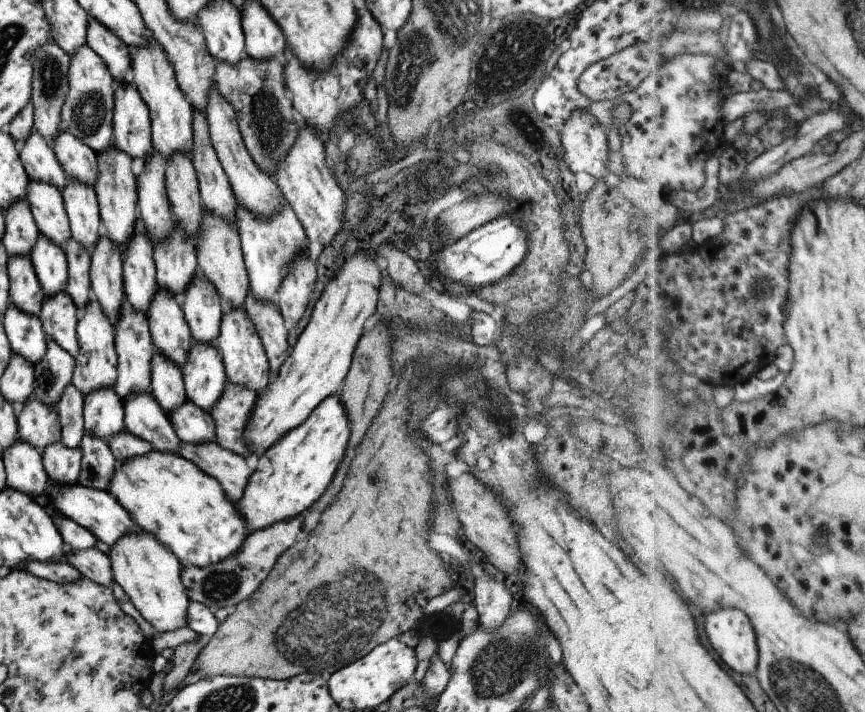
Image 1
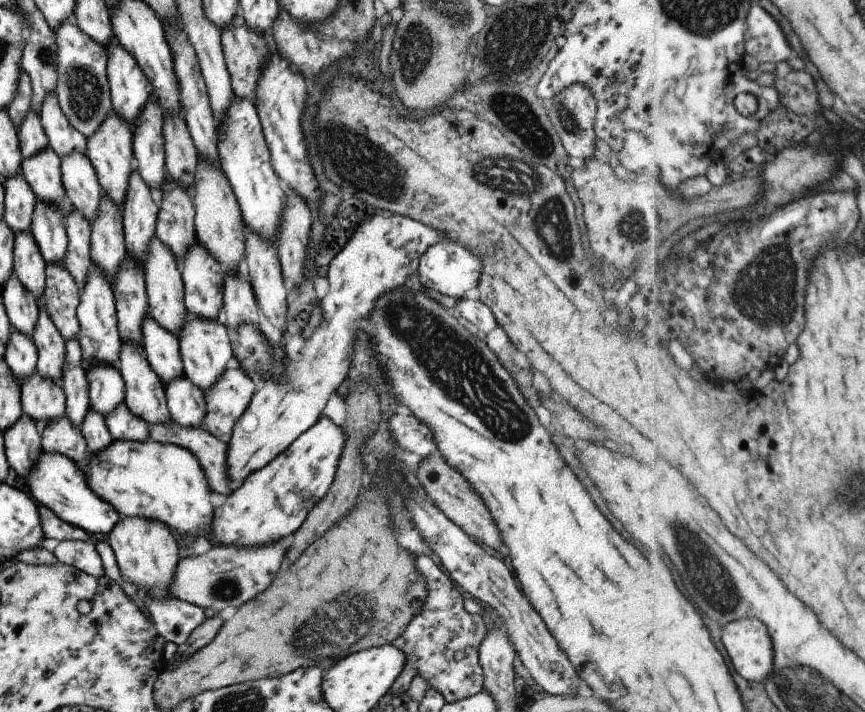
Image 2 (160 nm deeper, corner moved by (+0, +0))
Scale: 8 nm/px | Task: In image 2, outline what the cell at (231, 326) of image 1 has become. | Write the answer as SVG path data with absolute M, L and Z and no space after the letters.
M224 274L222 306L225 309L227 328L236 329L241 323L249 323L257 328L257 304L249 281L235 274Z

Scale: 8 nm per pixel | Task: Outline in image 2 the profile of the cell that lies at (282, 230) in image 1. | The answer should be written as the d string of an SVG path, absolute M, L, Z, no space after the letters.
M233 96L222 123L216 128L216 147L218 164L238 202L245 228L253 229L262 239L274 244L287 190L272 169L258 114L255 105L249 99Z

